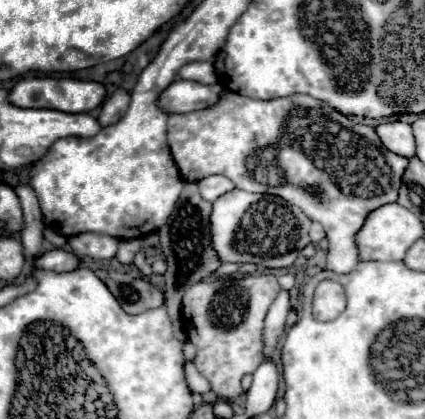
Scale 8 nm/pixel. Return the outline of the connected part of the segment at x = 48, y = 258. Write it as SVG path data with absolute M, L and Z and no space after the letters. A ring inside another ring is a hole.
M54 248L34 258L34 266L42 270L52 270L52 272L72 272L80 266L80 258L70 250Z

